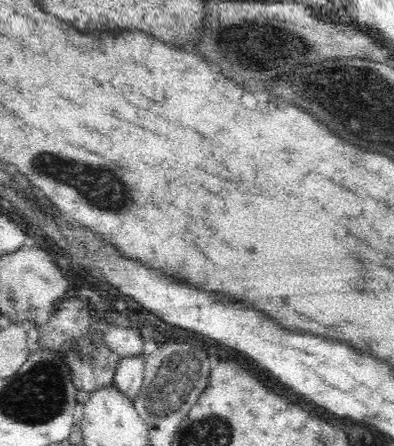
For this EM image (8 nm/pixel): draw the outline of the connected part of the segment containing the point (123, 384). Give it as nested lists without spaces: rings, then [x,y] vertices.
[[[141,354],[123,356],[115,370],[113,382],[116,389],[132,401],[135,401],[141,392],[144,379],[144,359],[145,356]]]

